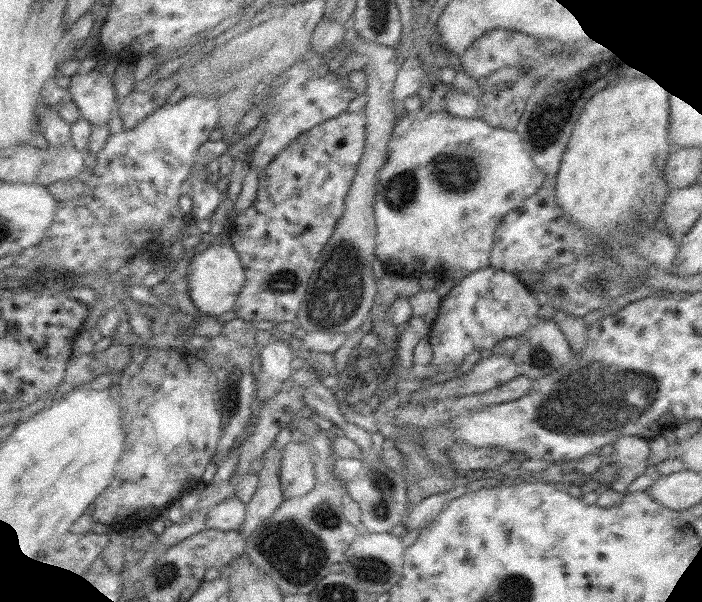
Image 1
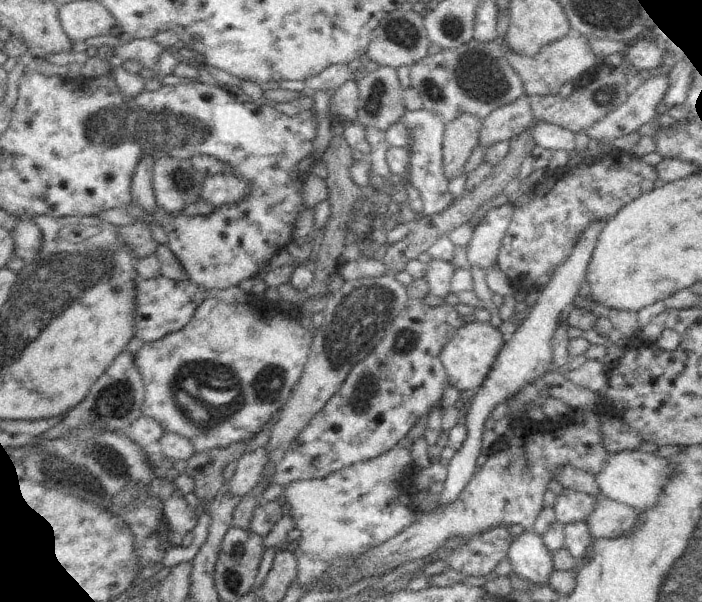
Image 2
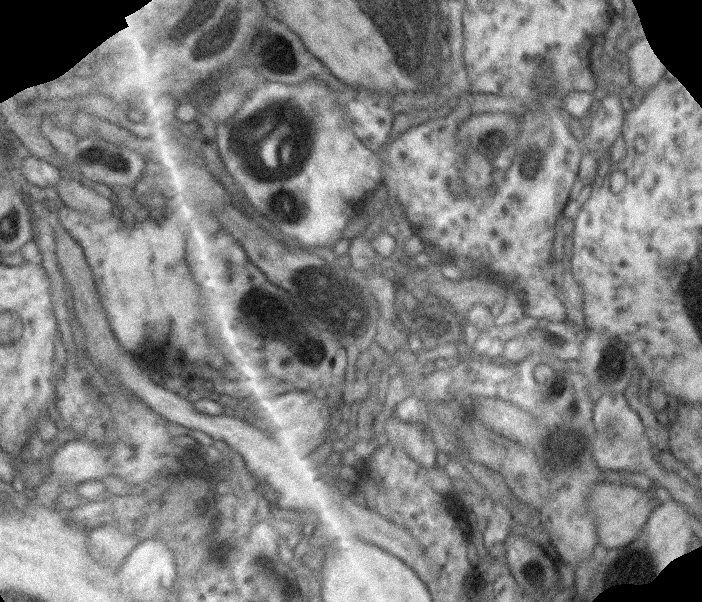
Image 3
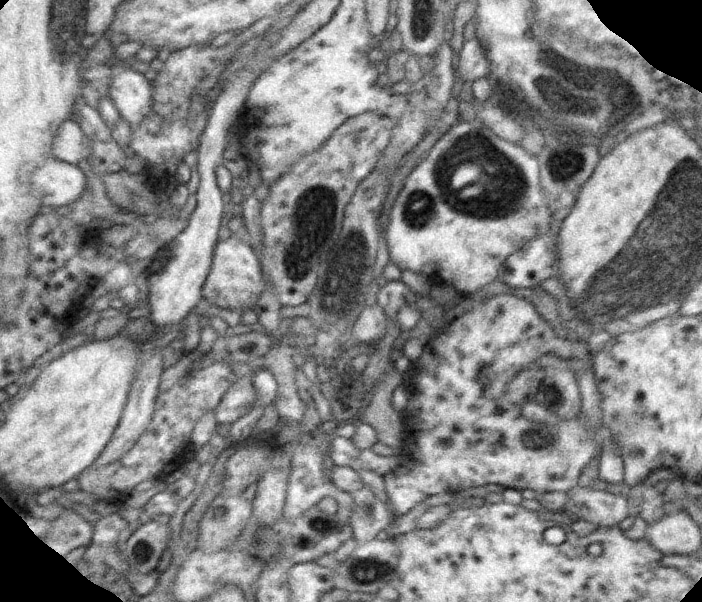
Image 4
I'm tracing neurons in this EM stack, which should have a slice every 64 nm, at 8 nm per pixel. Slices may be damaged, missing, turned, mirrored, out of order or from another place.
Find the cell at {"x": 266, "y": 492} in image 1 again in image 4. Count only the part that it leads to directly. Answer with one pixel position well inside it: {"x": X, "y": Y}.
{"x": 225, "y": 517}

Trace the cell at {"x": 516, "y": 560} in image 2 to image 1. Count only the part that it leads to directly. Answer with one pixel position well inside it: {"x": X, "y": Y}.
{"x": 93, "y": 93}

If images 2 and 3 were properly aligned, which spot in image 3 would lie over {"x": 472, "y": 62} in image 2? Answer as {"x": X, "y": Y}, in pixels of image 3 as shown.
{"x": 576, "y": 440}

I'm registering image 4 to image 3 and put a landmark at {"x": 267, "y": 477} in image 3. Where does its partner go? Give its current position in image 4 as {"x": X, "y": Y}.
{"x": 174, "y": 256}

